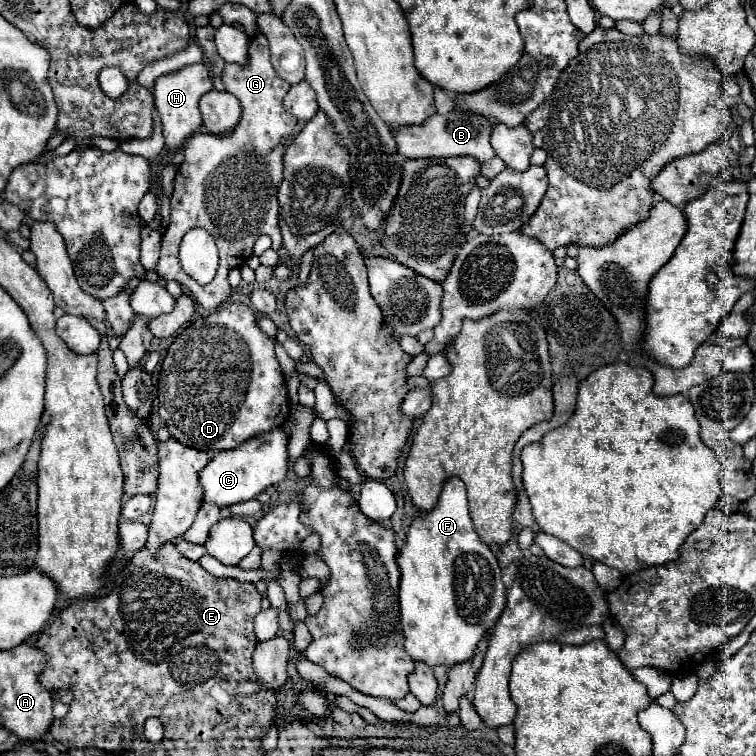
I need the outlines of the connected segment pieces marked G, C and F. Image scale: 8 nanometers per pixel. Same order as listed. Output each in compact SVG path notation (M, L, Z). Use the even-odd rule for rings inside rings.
M258 34L250 38L248 62L244 66L228 64L222 72L224 86L242 104L240 124L222 136L196 132L184 146L184 162L178 168L174 180L174 194L170 198L170 224L162 236L162 254L154 268L164 280L174 280L184 284L202 308L214 310L232 292L228 284L228 270L242 266L252 256L252 244L260 234L272 238L272 248L282 246L282 236L278 228L278 200L276 186L282 182L282 154L284 140L294 132L296 118L288 114L282 106L290 84L282 80L272 64L268 40ZM188 228L206 228L220 250L220 266L214 280L206 286L190 280L176 258L178 244Z
M276 428L272 432L246 440L244 444L240 444L240 448L218 452L200 472L200 488L204 492L202 504L216 504L220 508L234 506L252 500L268 486L278 484L288 470L286 444L288 436L284 436L282 428Z
M448 478L444 482L438 504L416 516L410 524L404 546L396 554L396 564L400 568L400 624L406 636L406 652L428 666L436 664L458 664L468 660L480 638L494 628L500 612L506 604L506 586L500 578L500 566L492 550L478 538L468 512L466 486L460 478Z

